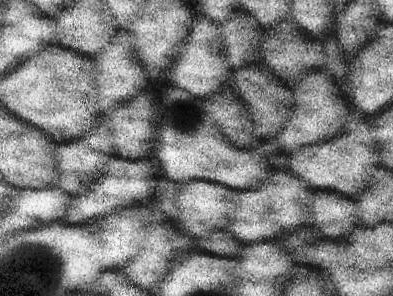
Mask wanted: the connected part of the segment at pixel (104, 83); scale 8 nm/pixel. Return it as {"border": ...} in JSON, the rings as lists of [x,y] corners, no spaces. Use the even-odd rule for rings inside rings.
{"border":[[[118,28],[116,36],[112,38],[110,45],[106,46],[106,73],[98,76],[98,94],[100,96],[100,111],[104,112],[104,119],[112,116],[120,106],[124,106],[132,100],[134,94],[141,92],[142,88],[150,86],[146,84],[144,70],[136,58],[136,39],[130,32]]]}

